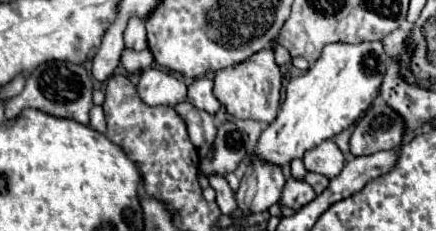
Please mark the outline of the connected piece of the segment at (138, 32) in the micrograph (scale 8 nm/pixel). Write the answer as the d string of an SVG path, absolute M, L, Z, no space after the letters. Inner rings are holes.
M130 16L126 32L124 32L124 42L128 48L134 50L144 50L146 44L146 30L144 30L144 20L138 16Z

